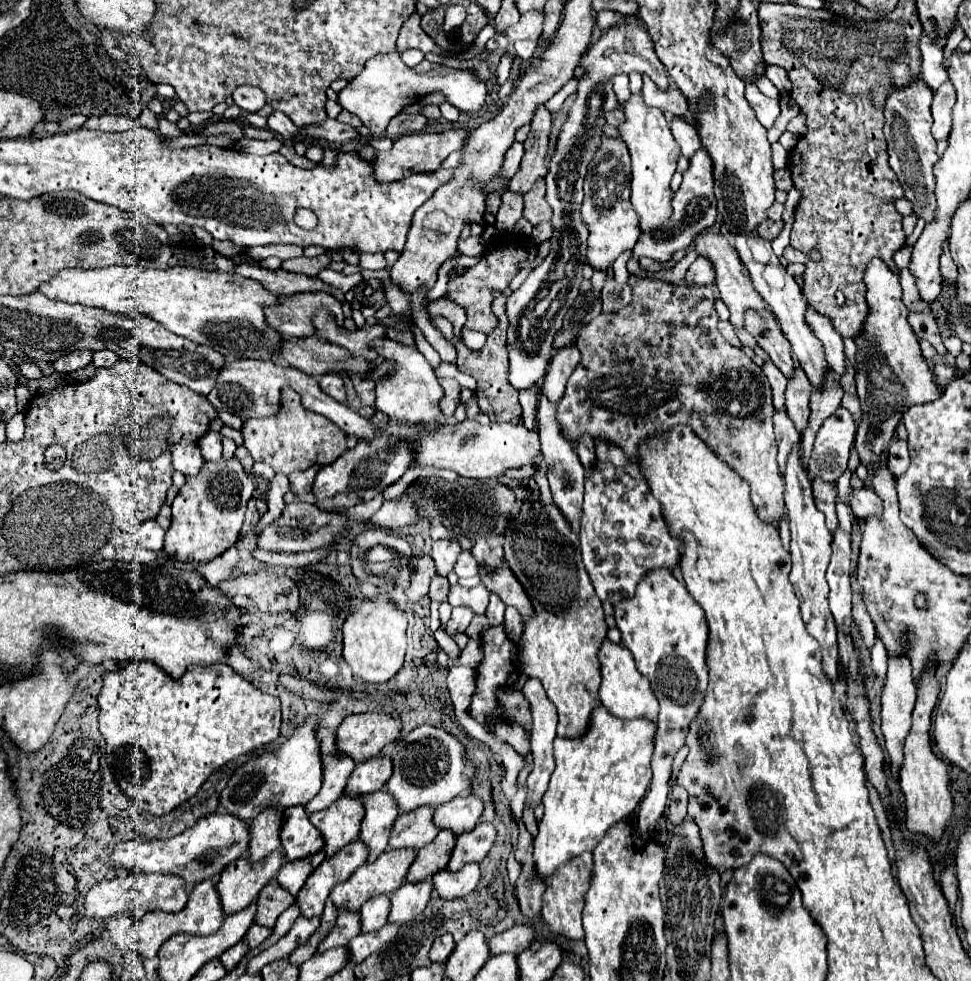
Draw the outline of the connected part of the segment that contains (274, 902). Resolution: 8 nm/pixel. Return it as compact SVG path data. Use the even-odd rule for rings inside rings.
M271 879L271 883L267 883L267 887L263 887L263 891L259 893L257 899L257 917L255 923L273 929L277 917L295 901L295 897L285 891L283 887L279 887L279 883L275 879Z

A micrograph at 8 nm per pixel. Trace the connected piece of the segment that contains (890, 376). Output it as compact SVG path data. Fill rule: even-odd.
M871 259L865 269L863 283L867 287L867 319L863 323L863 331L855 337L857 345L857 395L863 409L863 421L857 431L855 449L861 457L863 465L877 463L881 453L887 451L887 445L893 439L895 427L907 411L915 403L931 403L939 399L941 391L935 383L935 375L925 363L919 339L915 337L911 325L907 323L907 307L901 301L901 283L899 275L889 269L881 259Z

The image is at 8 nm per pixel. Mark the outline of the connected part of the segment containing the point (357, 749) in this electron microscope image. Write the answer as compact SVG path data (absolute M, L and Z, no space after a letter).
M359 713L359 715L349 715L347 719L343 719L339 731L337 731L337 747L339 751L351 755L355 759L355 763L363 763L371 757L377 757L379 751L391 743L397 741L401 733L401 721L385 715L385 713Z

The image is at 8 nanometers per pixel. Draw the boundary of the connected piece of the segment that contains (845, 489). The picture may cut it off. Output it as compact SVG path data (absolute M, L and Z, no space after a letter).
M847 468L837 481L838 495L844 504L848 504L849 491L851 490L850 478L852 473Z

